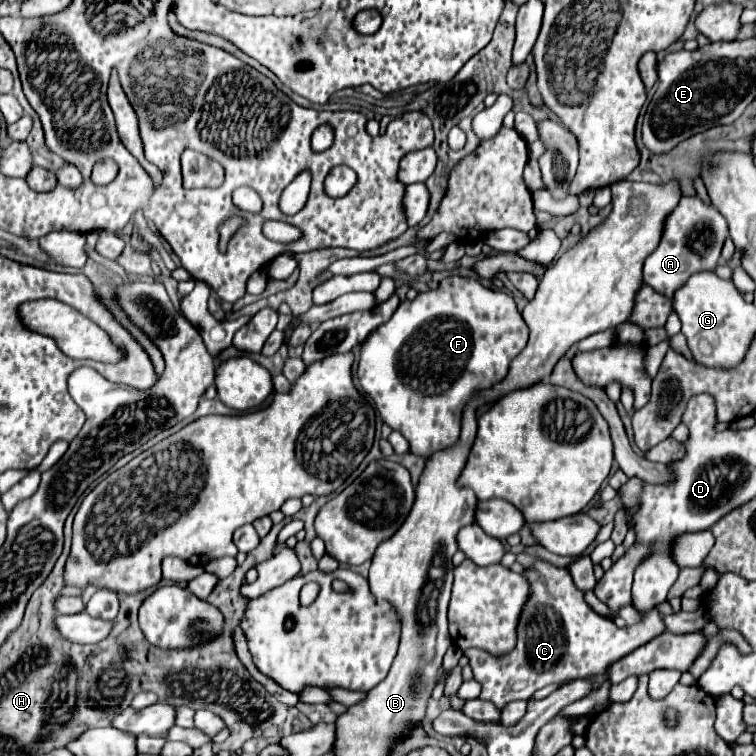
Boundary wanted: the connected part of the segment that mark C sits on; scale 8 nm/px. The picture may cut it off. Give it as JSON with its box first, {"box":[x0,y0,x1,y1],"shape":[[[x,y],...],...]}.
{"box":[465,560,667,706],"shape":[[[537,560],[533,568],[527,568],[523,572],[523,576],[531,584],[531,596],[525,602],[525,608],[521,610],[521,620],[517,624],[517,644],[513,652],[507,652],[505,656],[493,656],[489,652],[483,652],[481,648],[465,650],[465,656],[469,658],[469,664],[473,668],[473,676],[483,684],[483,700],[493,702],[495,706],[505,706],[513,700],[529,700],[531,694],[535,694],[535,690],[551,682],[585,678],[589,674],[605,674],[611,662],[627,656],[635,648],[643,646],[667,630],[663,624],[663,614],[655,608],[649,610],[637,624],[617,628],[611,620],[605,620],[587,606],[583,592],[575,588],[567,568],[557,568],[545,560]]]}

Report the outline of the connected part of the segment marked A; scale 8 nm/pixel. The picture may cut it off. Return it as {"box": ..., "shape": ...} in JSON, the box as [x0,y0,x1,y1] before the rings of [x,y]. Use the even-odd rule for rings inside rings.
{"box":[643,196,729,298],"shape":[[[683,196],[677,208],[665,218],[661,244],[645,260],[643,282],[649,284],[653,290],[671,298],[673,292],[681,288],[691,274],[701,272],[701,270],[715,270],[727,236],[729,236],[727,220],[721,216],[721,212],[717,212],[717,208],[713,208],[711,204],[705,204],[699,196]],[[693,232],[699,232],[699,236],[691,238]],[[705,234],[709,238],[703,242],[703,252],[695,252],[695,246],[701,244]]]}

